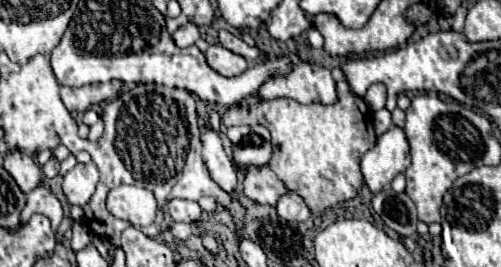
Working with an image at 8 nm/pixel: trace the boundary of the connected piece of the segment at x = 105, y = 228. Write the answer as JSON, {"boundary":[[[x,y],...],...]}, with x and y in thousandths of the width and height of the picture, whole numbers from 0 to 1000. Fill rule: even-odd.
{"boundary":[[[271,318],[267,333],[248,341],[232,371],[216,378],[212,401],[204,408],[208,506],[200,513],[192,551],[172,558],[200,640],[192,723],[176,760],[176,775],[188,798],[188,835],[180,835],[180,858],[192,880],[216,888],[228,910],[236,910],[251,835],[232,820],[212,783],[212,730],[220,723],[224,700],[236,700],[244,685],[263,685],[299,708],[307,723],[315,760],[315,820],[307,835],[323,865],[335,858],[339,835],[339,813],[327,775],[347,738],[395,753],[399,738],[415,730],[427,738],[431,760],[443,768],[447,783],[455,783],[463,760],[463,738],[423,678],[411,633],[387,363],[375,341],[367,341],[363,356],[363,341],[355,333],[327,333],[319,356],[323,378],[307,356],[307,393],[315,393],[307,446],[303,446],[303,318]]]}

